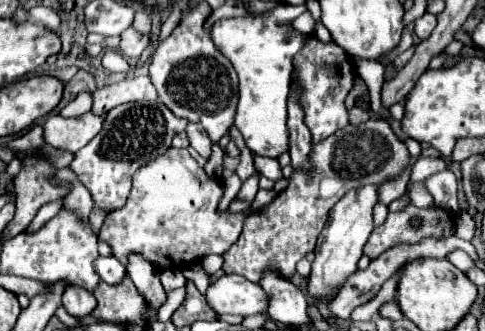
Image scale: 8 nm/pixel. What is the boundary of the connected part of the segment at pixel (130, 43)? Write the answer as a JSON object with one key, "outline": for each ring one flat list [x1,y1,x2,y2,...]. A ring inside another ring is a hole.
{"outline":[[126,29,122,35,122,41,120,41,120,51,122,55,126,57,132,57,132,59,138,59,142,55,142,51,148,47,150,43,150,35,142,35,138,33,136,29]]}

